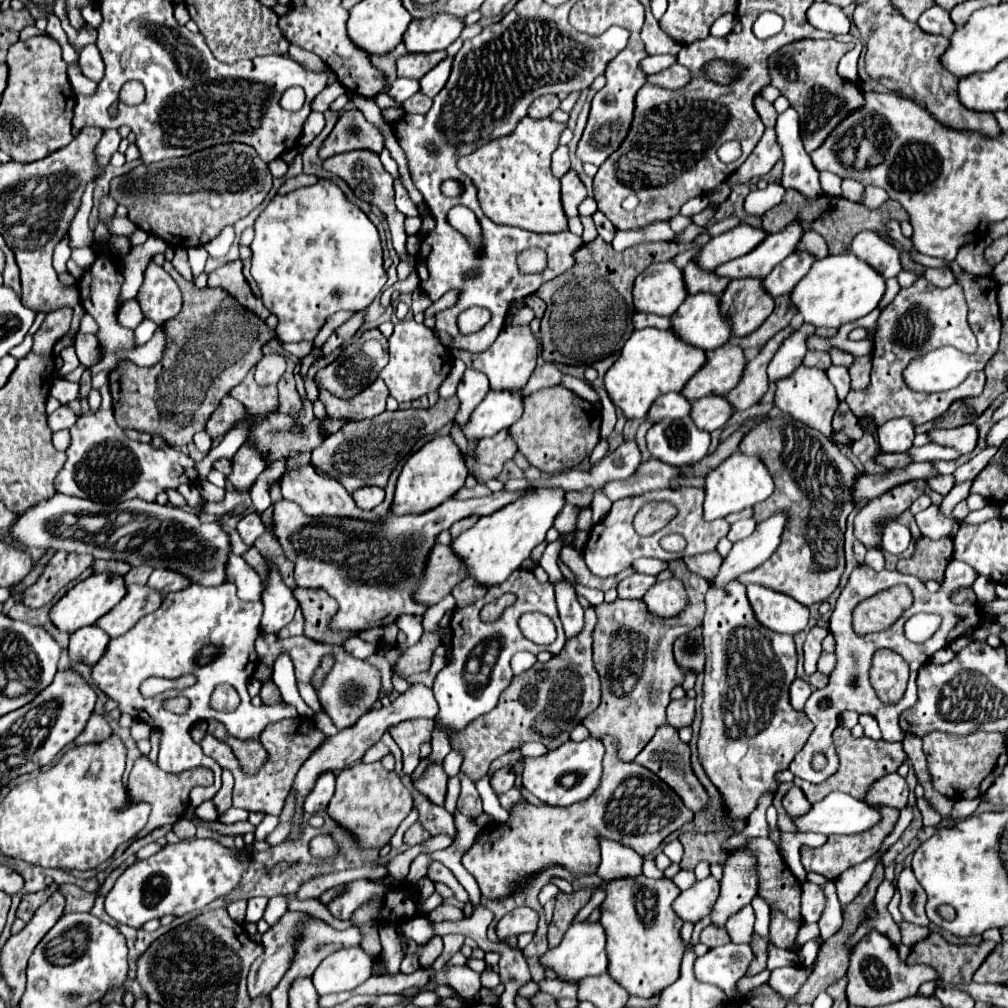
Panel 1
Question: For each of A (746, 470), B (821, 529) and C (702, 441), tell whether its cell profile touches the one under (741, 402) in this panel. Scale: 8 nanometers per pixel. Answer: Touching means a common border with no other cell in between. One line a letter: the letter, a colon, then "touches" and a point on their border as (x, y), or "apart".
A: apart
B: apart
C: apart

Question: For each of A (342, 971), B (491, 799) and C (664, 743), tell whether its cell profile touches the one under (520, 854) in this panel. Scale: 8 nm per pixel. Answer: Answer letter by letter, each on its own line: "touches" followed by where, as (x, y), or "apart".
A: apart
B: touches (505, 820)
C: touches (667, 785)

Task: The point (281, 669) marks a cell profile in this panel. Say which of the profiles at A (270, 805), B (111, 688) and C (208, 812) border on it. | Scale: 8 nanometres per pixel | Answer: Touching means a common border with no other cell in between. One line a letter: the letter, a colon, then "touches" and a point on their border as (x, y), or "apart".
A: touches (305, 715)
B: touches (291, 705)
C: apart

